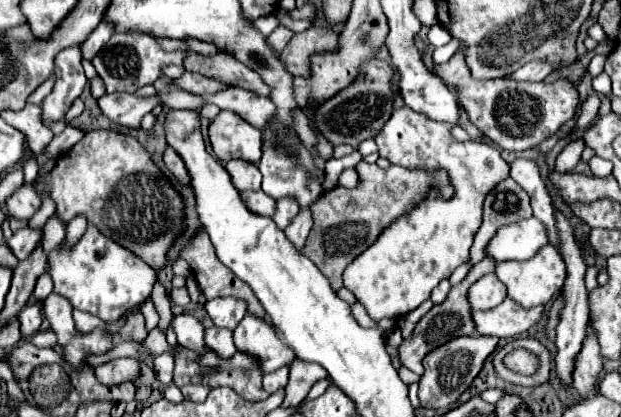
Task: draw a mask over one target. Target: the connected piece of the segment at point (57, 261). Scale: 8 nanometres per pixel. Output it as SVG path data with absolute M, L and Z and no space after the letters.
M91 222L85 234L73 246L57 246L47 254L47 274L55 284L55 292L67 298L75 308L89 312L105 322L121 318L129 308L141 304L153 288L157 278L155 270L137 258L131 250L119 246L99 232Z

